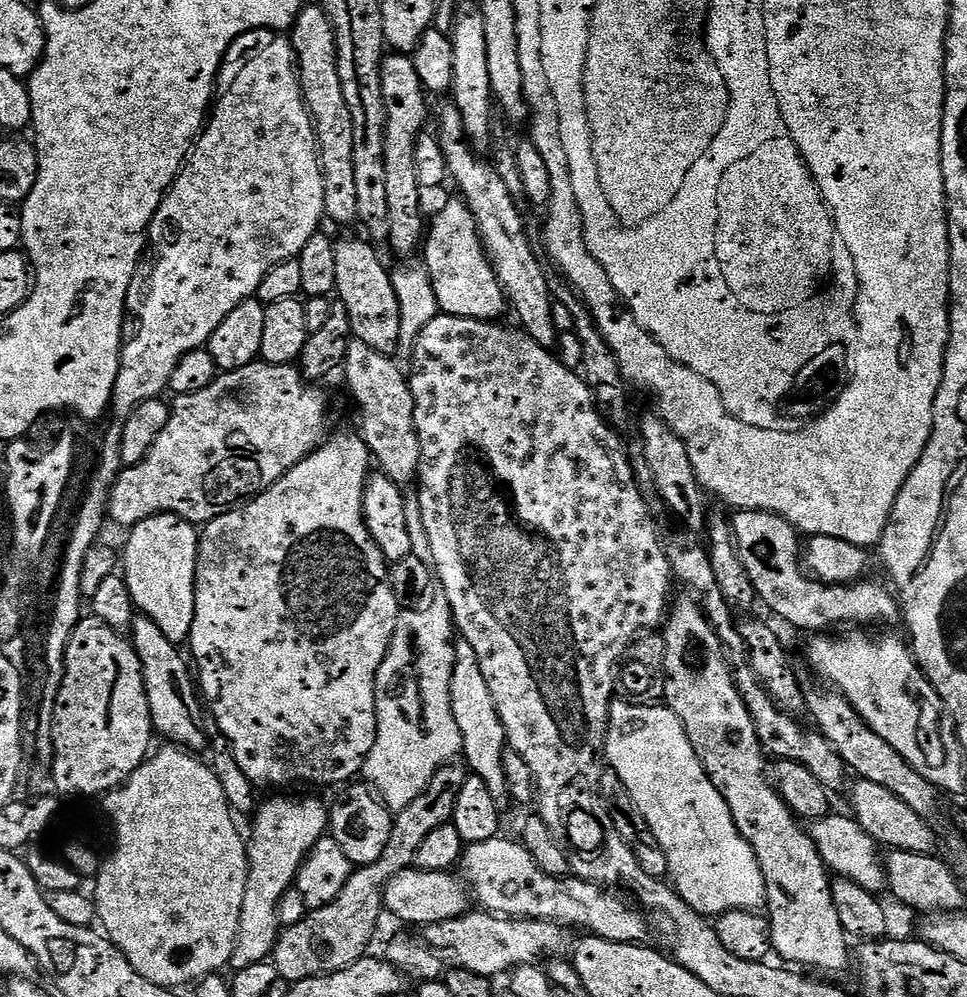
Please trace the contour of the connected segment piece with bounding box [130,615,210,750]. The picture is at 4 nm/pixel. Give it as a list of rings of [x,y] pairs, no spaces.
[[[137,615],[136,621],[132,623],[130,639],[132,649],[142,662],[153,729],[168,739],[165,741],[185,750],[200,750],[196,748],[204,748],[207,744],[209,747],[210,736],[208,740],[208,728],[204,725],[206,708],[198,691],[198,680],[186,656],[184,661],[181,649],[174,642],[170,642],[170,638],[166,638],[166,634],[162,634],[157,623],[152,622],[148,616]]]

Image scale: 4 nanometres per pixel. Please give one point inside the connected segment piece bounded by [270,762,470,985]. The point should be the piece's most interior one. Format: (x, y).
(330, 938)

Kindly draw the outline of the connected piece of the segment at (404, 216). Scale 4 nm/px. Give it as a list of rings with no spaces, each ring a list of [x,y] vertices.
[[[388,54],[380,68],[382,96],[386,110],[386,195],[390,209],[390,234],[386,244],[400,256],[412,258],[421,251],[426,240],[426,216],[424,220],[424,196],[418,180],[418,165],[414,160],[415,146],[428,125],[428,100],[422,78],[414,70],[414,62],[408,54]]]

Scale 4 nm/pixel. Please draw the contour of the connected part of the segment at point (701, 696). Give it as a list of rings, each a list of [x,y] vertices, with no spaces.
[[[677,599],[671,605],[666,623],[662,628],[662,633],[664,632],[664,649],[662,649],[664,700],[667,707],[672,709],[672,713],[684,723],[684,729],[690,738],[690,746],[694,746],[710,782],[714,782],[714,786],[730,806],[730,814],[738,830],[746,838],[746,842],[750,842],[758,858],[762,878],[766,882],[768,895],[766,912],[772,925],[773,953],[777,957],[780,955],[781,961],[792,966],[803,966],[805,969],[817,968],[820,972],[840,972],[847,966],[848,960],[850,964],[850,952],[848,956],[850,937],[844,931],[842,922],[838,922],[838,910],[834,910],[830,873],[824,867],[822,858],[805,825],[792,815],[792,811],[788,809],[786,802],[772,784],[769,761],[761,749],[756,727],[750,718],[750,710],[746,710],[746,702],[740,691],[736,689],[730,656],[724,653],[725,641],[721,633],[712,627],[712,623],[706,619],[704,611],[695,599],[687,599],[680,601]]]

